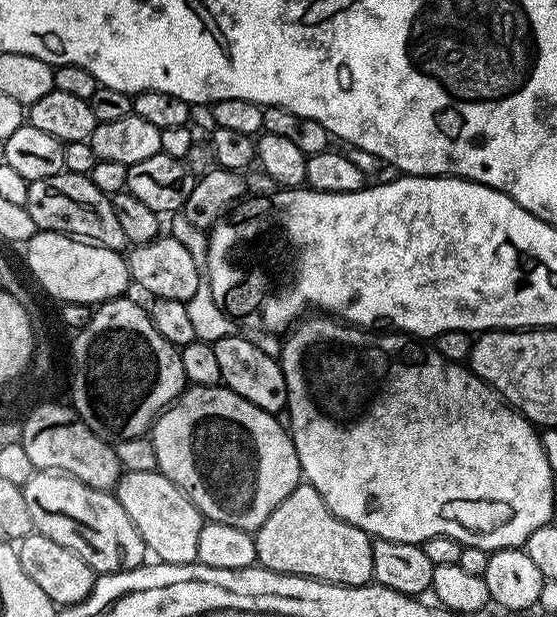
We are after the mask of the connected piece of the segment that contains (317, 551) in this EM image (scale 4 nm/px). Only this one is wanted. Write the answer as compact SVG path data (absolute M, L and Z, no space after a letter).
M300 482L253 535L256 561L269 570L345 586L372 583L372 537L365 530L337 518L312 484Z

